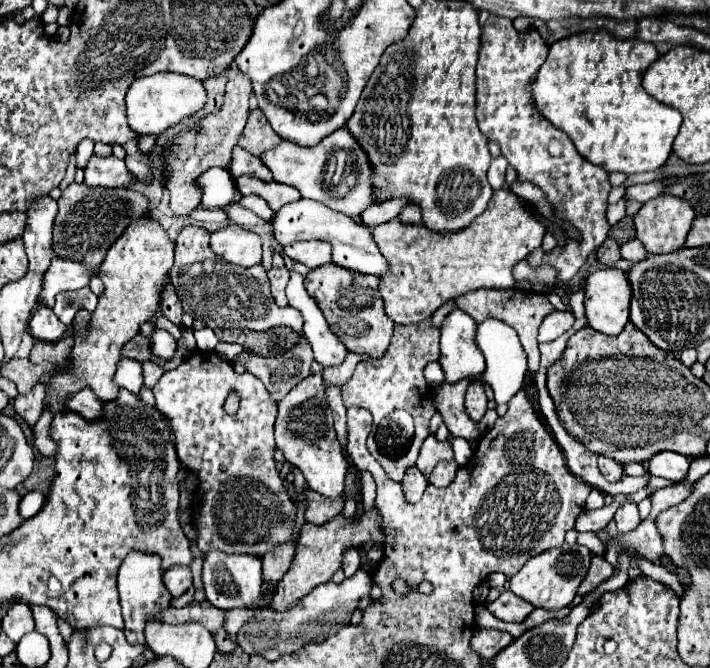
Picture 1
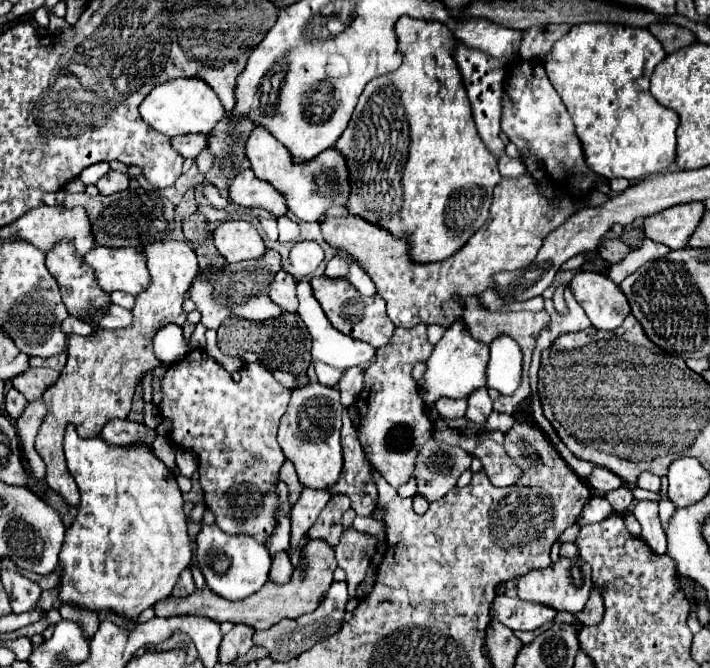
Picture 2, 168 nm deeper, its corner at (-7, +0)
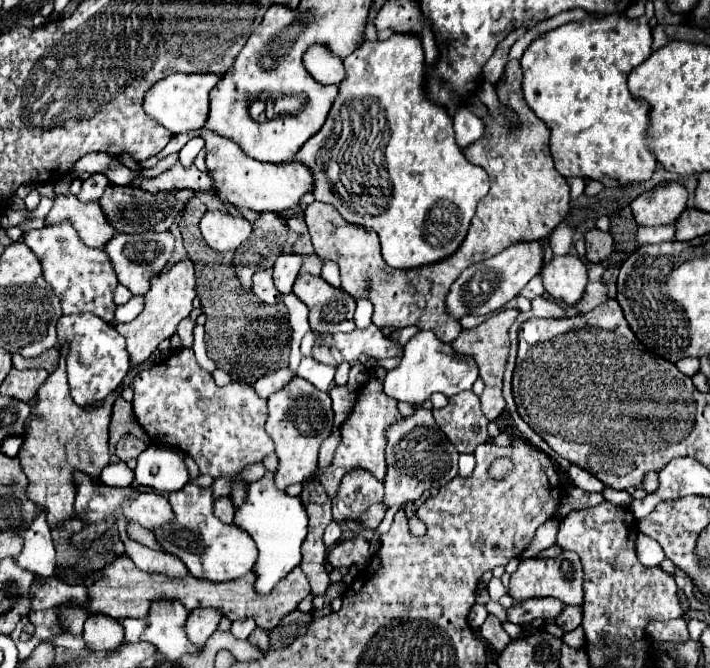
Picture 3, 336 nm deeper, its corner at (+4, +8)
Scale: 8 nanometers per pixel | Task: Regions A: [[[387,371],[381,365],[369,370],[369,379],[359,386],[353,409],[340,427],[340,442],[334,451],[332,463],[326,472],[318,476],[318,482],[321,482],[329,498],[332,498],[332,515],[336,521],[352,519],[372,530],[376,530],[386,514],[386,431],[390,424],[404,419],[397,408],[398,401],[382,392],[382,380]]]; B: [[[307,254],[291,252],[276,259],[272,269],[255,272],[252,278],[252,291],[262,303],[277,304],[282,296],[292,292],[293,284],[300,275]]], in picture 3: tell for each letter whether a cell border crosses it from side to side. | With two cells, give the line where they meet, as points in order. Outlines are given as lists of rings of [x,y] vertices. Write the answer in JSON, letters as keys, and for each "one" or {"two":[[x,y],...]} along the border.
{"A":{"two":[[383,482],[378,480],[368,470],[355,467],[340,479],[334,498]]},"B":{"two":[[272,269],[274,286],[282,295]]}}

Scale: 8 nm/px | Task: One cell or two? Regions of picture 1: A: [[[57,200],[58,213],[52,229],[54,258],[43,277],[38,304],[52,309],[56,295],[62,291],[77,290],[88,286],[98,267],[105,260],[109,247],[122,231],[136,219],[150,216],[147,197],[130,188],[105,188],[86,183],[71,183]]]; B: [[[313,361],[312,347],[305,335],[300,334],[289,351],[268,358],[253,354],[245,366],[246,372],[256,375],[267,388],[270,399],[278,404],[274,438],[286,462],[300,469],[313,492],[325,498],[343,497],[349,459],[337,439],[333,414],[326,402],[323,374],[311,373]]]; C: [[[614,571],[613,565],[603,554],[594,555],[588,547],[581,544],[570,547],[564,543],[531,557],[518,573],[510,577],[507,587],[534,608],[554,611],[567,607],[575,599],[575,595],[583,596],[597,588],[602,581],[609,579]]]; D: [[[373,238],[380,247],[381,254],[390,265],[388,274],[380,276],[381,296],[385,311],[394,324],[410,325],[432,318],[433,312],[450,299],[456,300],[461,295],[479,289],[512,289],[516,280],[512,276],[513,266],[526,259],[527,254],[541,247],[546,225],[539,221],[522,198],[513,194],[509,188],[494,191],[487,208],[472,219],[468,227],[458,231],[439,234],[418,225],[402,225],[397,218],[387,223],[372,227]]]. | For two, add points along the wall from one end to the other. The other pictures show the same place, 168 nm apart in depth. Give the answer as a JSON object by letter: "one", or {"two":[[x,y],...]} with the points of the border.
{"A":{"two":[[55,257],[77,260],[91,269],[97,268]]},"B":{"two":[[311,373],[301,380],[278,404]]},"C":{"two":[[593,554],[588,570],[577,588],[577,593]]},"D":"one"}

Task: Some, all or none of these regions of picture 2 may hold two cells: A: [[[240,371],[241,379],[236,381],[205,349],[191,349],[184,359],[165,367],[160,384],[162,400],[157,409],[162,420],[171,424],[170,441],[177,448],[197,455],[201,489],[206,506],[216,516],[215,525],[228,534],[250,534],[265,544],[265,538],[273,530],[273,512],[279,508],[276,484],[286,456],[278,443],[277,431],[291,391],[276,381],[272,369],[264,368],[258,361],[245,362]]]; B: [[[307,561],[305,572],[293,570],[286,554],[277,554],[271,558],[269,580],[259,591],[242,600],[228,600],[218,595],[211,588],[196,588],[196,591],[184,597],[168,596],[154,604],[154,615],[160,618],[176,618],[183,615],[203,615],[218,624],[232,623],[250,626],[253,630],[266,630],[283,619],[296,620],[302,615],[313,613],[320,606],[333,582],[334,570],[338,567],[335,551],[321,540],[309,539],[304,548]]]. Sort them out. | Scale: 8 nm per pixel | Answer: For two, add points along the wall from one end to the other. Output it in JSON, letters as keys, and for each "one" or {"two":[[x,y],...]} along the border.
{"A":"one","B":{"two":[[294,571],[289,581],[283,584],[278,584],[271,579],[269,580]]}}

